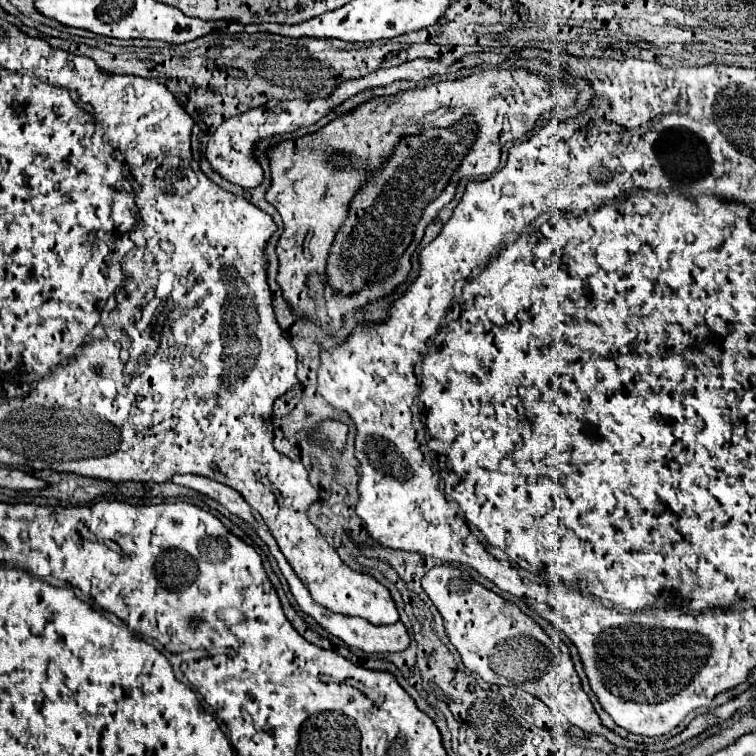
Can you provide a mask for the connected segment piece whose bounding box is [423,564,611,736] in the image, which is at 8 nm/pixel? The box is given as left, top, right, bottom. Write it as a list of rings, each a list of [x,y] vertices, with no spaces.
[[[451,564],[433,566],[423,576],[423,590],[443,616],[449,640],[461,654],[467,670],[479,674],[489,684],[513,684],[523,688],[543,700],[551,710],[561,712],[571,724],[587,734],[611,734],[611,730],[601,724],[589,696],[581,688],[569,648],[565,644],[553,644],[541,626],[523,614],[513,602],[475,582],[463,566]]]

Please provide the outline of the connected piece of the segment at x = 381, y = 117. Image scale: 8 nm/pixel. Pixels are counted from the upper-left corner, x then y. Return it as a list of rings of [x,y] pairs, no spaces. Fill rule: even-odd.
[[[479,70],[463,80],[447,80],[431,84],[427,88],[407,90],[397,96],[373,98],[355,108],[353,112],[329,122],[325,128],[311,136],[287,140],[271,148],[267,156],[273,180],[265,198],[279,210],[283,218],[283,234],[277,244],[277,282],[283,290],[285,300],[289,300],[293,312],[307,316],[315,322],[319,322],[321,316],[343,318],[343,314],[361,308],[371,300],[383,298],[385,288],[387,292],[397,288],[411,270],[411,254],[421,242],[427,224],[445,204],[451,202],[459,176],[493,174],[499,168],[499,152],[509,140],[523,138],[529,130],[533,130],[537,118],[555,104],[561,108],[573,106],[575,96],[575,88],[553,88],[549,78],[541,78],[527,70]],[[465,116],[471,116],[471,122],[477,126],[477,138],[465,154],[465,160],[451,174],[451,182],[447,184],[447,188],[423,210],[423,216],[419,218],[421,222],[415,224],[413,242],[397,260],[395,272],[385,278],[385,282],[371,284],[369,288],[359,290],[355,296],[345,296],[341,290],[329,286],[327,258],[331,244],[337,230],[347,220],[353,196],[369,180],[367,176],[379,172],[383,162],[393,154],[393,148],[403,138],[419,136],[427,128],[449,128]],[[335,154],[345,154],[355,164],[351,164],[349,170],[335,170],[333,166],[329,166],[329,158]]]

